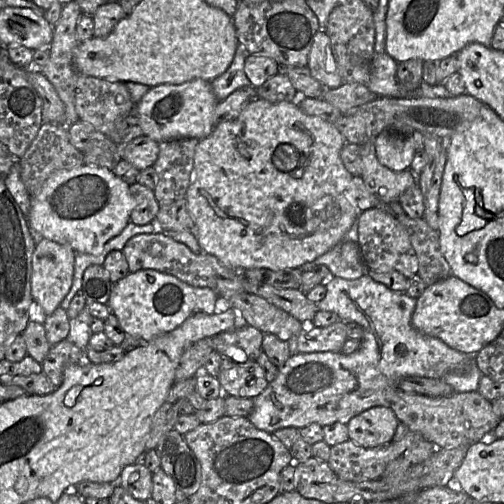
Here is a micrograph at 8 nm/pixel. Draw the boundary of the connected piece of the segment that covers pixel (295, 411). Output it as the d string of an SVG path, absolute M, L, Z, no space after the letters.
M367 274L360 278L347 280L330 277L323 282L325 297L319 301L320 311L336 313L340 321L354 323L363 328L360 347L351 354L342 352L294 353L279 368L276 378L258 396L253 398L254 408L249 420L260 430L268 433L286 428L303 428L312 423L321 426L334 423L347 424L354 416L376 406L387 406L392 399L392 392L399 389L399 382L409 376L432 379L444 379L455 392L477 392L483 376L473 356L458 352L438 338L424 335L412 325L411 319L416 306L416 299L406 293L390 290L385 285L374 281Z

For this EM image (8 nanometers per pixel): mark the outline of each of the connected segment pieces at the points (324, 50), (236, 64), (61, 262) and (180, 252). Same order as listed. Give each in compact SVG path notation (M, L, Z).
M319 30L313 38L308 57L311 75L321 83L325 89L333 89L341 86L344 81L337 72L330 39L325 30Z
M239 43L234 59L228 69L211 81L212 90L218 101L226 99L238 89L252 86L244 70L247 55L247 51Z
M40 239L32 255L31 295L45 315L52 314L69 293L74 250L67 244Z
M162 232L135 235L128 240L122 252L131 273L145 269L163 272L173 275L191 286L209 288L218 297L223 297L227 301L234 295L245 292L243 274L241 274L244 271L228 268L215 256L205 252L193 253L185 244L177 242Z

